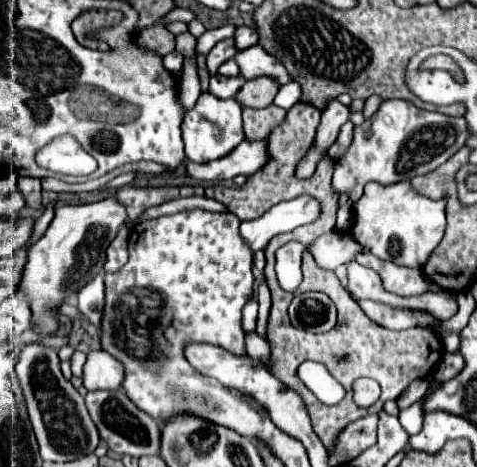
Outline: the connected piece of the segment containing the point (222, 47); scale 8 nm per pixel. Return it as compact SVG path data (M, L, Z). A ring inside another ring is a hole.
M224 38L224 40L220 40L220 42L208 52L208 72L210 72L210 74L216 74L216 68L218 68L222 62L234 58L236 52L238 52L238 50L236 50L236 46L234 46L234 38Z

